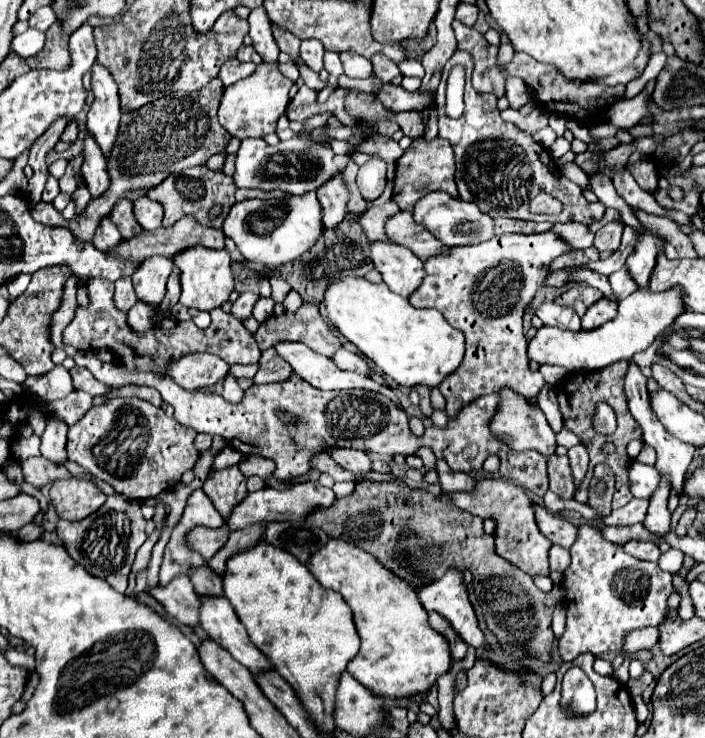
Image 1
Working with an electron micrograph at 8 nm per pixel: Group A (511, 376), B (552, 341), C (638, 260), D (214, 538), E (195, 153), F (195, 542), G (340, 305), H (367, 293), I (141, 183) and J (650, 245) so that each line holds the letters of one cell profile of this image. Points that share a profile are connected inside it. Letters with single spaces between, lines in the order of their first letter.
A
B
C J
D F
E I
G H

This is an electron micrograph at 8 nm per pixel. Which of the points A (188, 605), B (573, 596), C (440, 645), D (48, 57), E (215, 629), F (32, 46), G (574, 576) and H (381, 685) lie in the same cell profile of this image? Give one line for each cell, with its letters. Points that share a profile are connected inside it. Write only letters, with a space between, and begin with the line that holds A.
A
B G
C H
D
E
F

